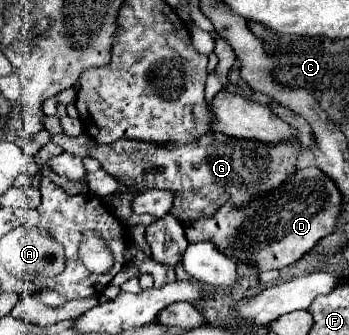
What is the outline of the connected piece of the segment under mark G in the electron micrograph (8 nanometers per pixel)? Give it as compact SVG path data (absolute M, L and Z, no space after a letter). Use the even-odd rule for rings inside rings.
M207 133L189 145L155 145L145 141L121 139L113 145L87 145L89 157L101 163L109 175L127 187L137 185L139 193L145 189L173 191L175 203L171 213L181 221L195 221L213 215L225 201L241 207L261 193L279 187L289 173L295 171L299 143L287 141L279 145L263 145L257 141L231 139L223 133Z

